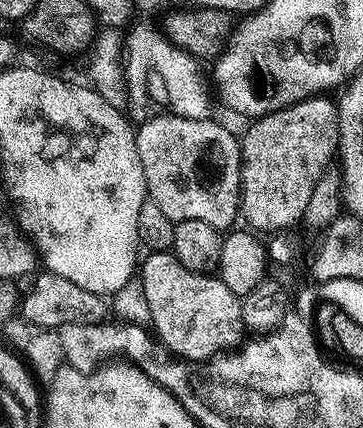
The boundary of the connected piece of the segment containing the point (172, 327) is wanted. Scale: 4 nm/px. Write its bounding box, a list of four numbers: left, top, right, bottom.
[140,252,247,364]

